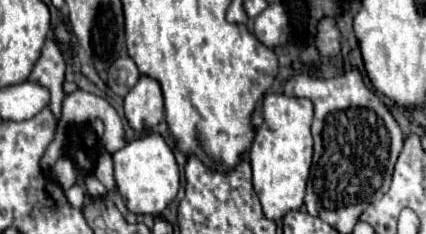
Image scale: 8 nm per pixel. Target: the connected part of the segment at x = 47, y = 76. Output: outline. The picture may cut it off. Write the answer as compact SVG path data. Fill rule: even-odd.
M46 40L40 58L36 60L28 80L44 86L50 96L52 96L52 112L56 118L60 118L60 108L62 108L62 98L64 98L64 56L60 48L56 46L54 40Z

